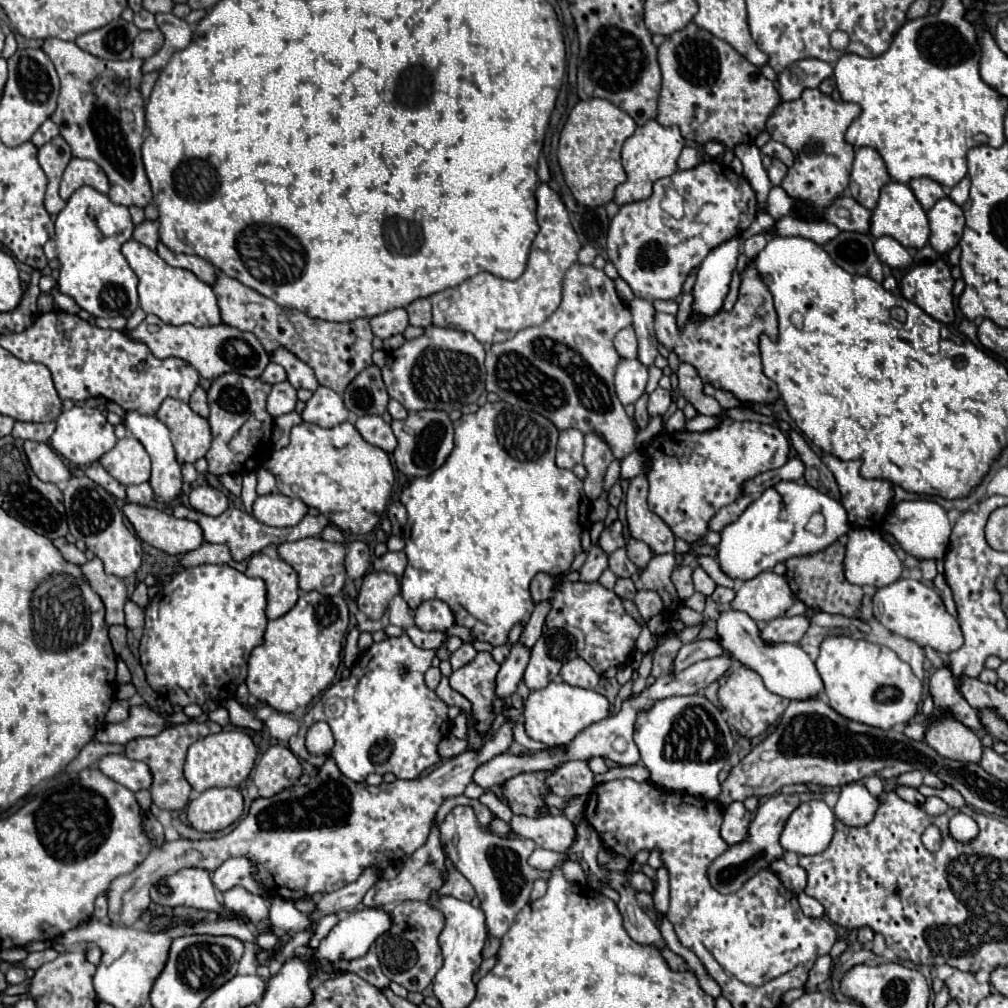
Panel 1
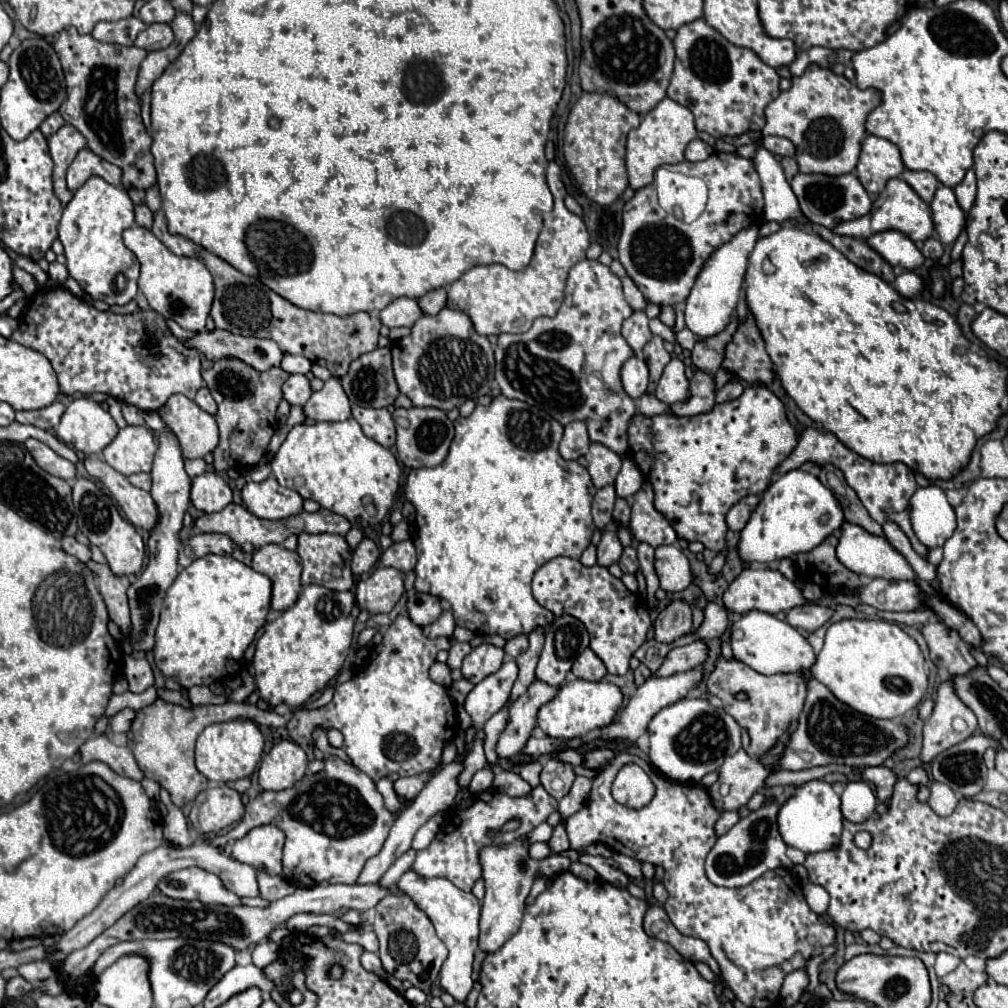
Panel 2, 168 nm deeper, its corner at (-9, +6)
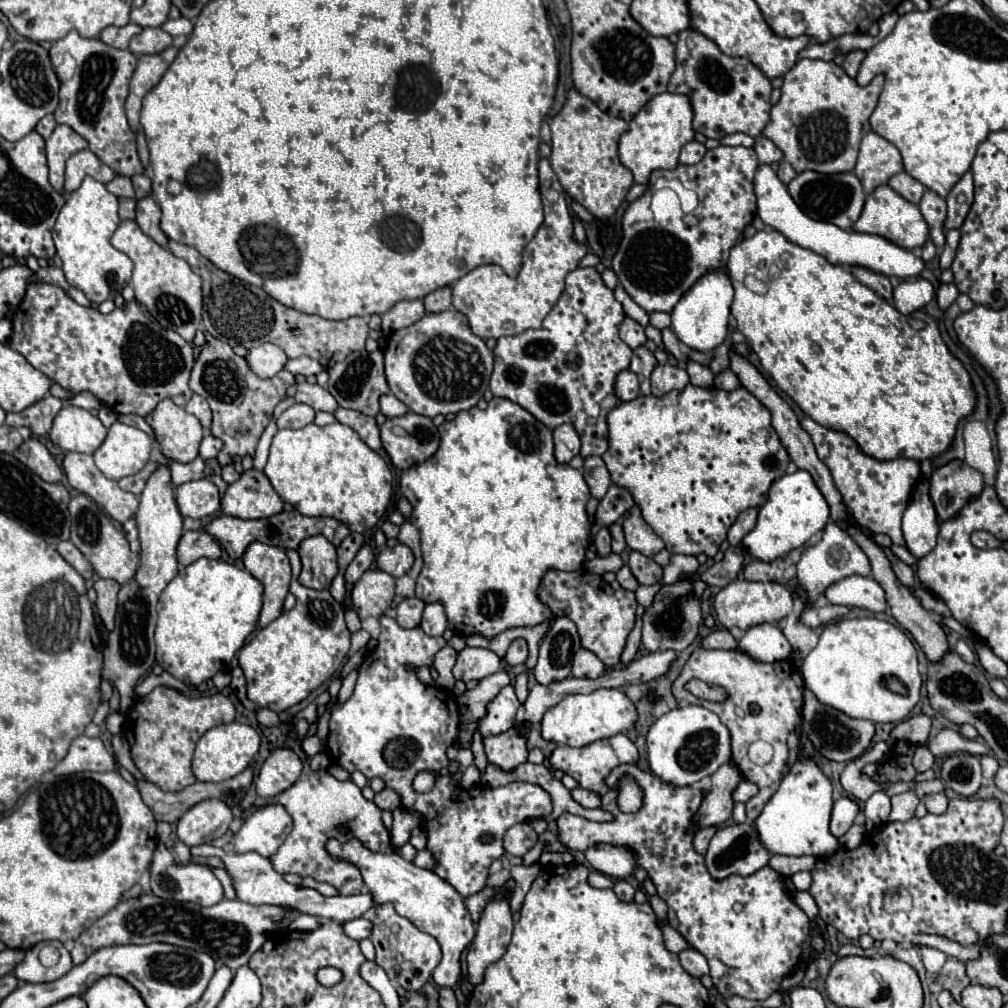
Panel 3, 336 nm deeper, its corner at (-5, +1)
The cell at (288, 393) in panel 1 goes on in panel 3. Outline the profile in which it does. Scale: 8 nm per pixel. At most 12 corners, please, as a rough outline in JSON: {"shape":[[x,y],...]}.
{"shape":[[299,384],[295,400],[335,412],[337,400],[319,384]]}

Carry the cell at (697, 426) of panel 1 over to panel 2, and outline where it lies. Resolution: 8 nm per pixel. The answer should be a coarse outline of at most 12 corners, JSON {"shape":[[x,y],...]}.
{"shape":[[697,371],[687,403],[675,403],[675,415],[709,413],[715,405],[715,381]]}

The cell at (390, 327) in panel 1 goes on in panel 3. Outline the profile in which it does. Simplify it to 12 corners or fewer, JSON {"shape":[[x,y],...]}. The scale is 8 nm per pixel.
{"shape":[[423,300],[397,302],[383,314],[383,334],[425,316]]}

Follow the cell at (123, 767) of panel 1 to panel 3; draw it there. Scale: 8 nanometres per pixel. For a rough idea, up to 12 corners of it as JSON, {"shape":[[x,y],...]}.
{"shape":[[81,734],[53,774],[111,772],[115,756]]}

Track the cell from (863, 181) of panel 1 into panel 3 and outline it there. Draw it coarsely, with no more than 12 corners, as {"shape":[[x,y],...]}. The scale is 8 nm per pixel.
{"shape":[[867,132],[855,176],[865,192],[903,170],[899,150]]}

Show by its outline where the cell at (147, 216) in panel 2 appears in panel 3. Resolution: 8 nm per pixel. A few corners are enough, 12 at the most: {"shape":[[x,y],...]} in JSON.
{"shape":[[119,198],[119,216],[135,218],[135,200]]}

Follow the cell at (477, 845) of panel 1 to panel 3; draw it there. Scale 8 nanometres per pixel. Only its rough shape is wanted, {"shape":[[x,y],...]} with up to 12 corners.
{"shape":[[499,890],[477,922],[467,952],[467,982],[477,986],[513,932]]}

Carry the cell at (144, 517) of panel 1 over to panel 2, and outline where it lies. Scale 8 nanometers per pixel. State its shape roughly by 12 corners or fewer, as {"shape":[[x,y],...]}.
{"shape":[[87,459],[127,519],[151,531],[159,509],[151,493],[137,489],[105,461]]}

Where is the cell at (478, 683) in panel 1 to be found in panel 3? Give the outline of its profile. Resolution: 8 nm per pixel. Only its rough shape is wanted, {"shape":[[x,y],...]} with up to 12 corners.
{"shape":[[465,646],[457,654],[455,680],[483,680],[501,670],[487,648]]}

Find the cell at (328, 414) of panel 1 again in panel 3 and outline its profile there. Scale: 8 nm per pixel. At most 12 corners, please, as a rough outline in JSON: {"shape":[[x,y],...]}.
{"shape":[[293,404],[279,418],[281,428],[305,428],[315,420],[307,404]]}

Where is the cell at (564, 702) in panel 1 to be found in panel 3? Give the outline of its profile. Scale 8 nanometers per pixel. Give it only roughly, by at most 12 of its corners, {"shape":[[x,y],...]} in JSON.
{"shape":[[621,690],[565,696],[541,736],[581,748],[627,732],[637,710]]}

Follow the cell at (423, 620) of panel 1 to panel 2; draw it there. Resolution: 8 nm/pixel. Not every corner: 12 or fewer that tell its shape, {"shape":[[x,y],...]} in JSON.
{"shape":[[409,595],[409,619],[423,627],[443,613],[439,597]]}

